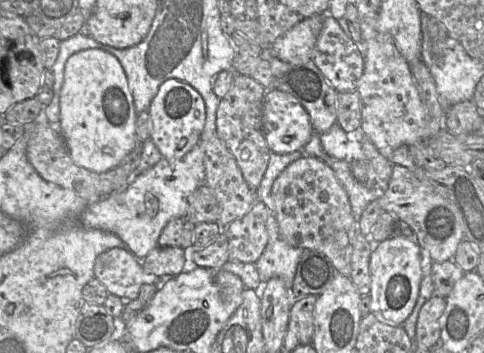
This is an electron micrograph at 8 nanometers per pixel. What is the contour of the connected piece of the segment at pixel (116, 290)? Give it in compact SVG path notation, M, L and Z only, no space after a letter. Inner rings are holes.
M111 248L96 258L94 277L110 294L122 301L133 301L144 284L145 272L141 260L130 251Z

